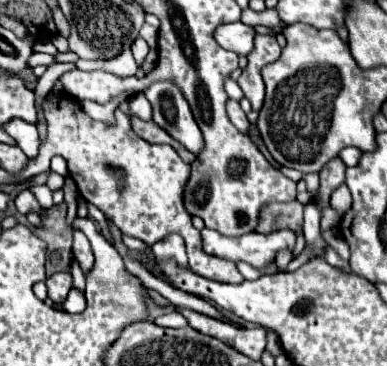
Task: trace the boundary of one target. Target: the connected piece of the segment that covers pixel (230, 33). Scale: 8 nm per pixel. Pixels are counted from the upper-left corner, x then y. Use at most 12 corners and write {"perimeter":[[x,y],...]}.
{"perimeter":[[236,21],[220,25],[214,39],[222,49],[248,55],[254,29]]}

